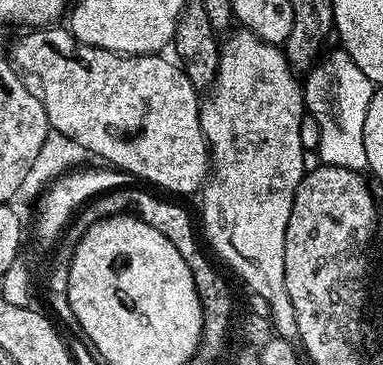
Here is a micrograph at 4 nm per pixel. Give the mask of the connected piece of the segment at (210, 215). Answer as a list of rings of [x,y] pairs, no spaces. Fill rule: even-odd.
[[[238,27],[236,30],[230,31],[220,41],[219,55],[217,57],[217,77],[213,79],[209,94],[209,101],[206,99],[201,109],[201,129],[205,135],[205,141],[209,144],[209,155],[211,157],[209,175],[199,193],[199,199],[201,199],[201,224],[205,227],[205,236],[209,239],[210,246],[221,255],[222,262],[227,267],[234,268],[237,271],[238,278],[249,287],[247,288],[248,291],[262,297],[270,306],[269,319],[272,320],[274,333],[283,337],[284,340],[296,341],[299,337],[299,326],[295,318],[295,306],[291,302],[291,294],[287,294],[285,239],[287,238],[287,222],[291,218],[291,206],[295,202],[295,190],[307,171],[307,163],[305,164],[307,151],[299,138],[301,119],[307,115],[302,81],[295,75],[293,67],[289,65],[289,60],[285,57],[284,51],[278,45],[266,44],[255,33],[248,32],[243,27]]]

